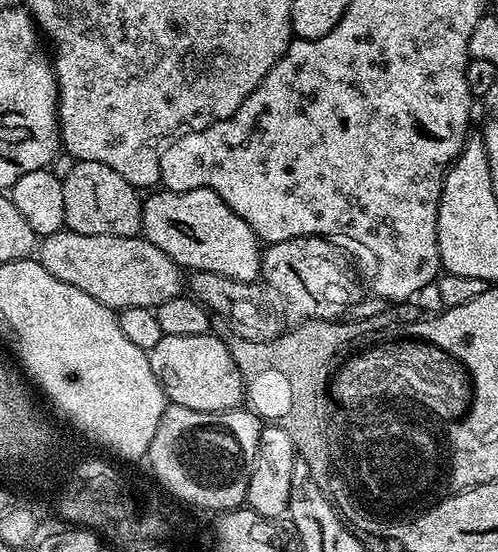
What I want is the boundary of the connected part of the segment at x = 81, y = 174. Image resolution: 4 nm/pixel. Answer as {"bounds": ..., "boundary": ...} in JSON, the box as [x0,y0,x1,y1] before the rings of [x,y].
{"bounds":[62,162,142,238],"boundary":[[[77,162],[71,163],[72,167],[62,178],[62,200],[66,204],[64,213],[64,225],[74,232],[82,232],[86,236],[126,236],[135,238],[141,233],[140,221],[142,220],[142,198],[137,187],[131,186],[114,168],[106,168],[106,164],[97,162]]]}

